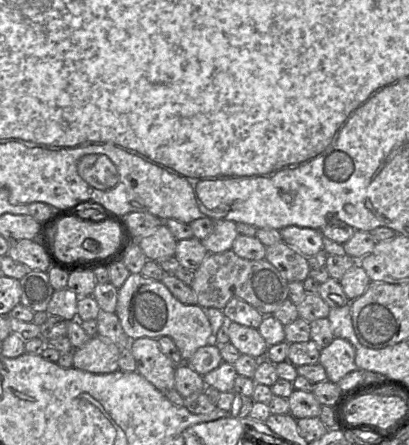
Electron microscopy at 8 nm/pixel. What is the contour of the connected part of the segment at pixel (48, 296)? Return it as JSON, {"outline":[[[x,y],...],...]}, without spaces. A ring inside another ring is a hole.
{"outline":[[[30,271],[19,282],[21,285],[20,304],[34,313],[46,312],[55,292],[48,272]]]}

